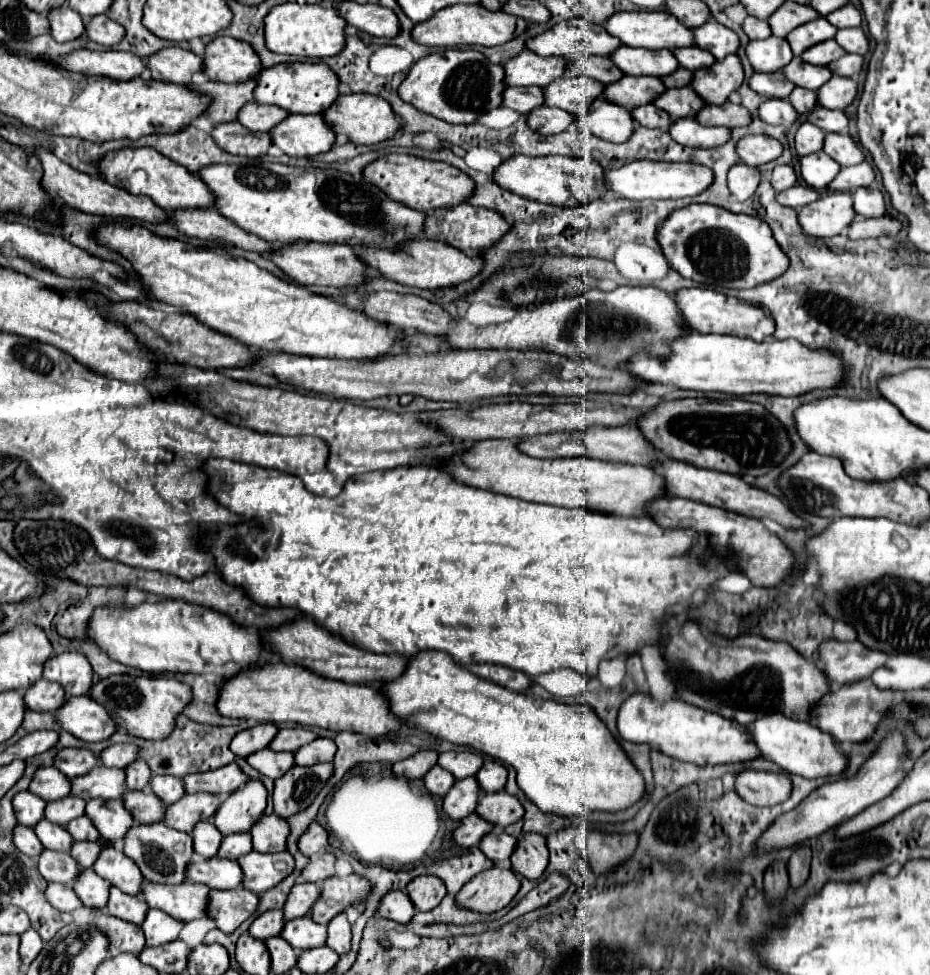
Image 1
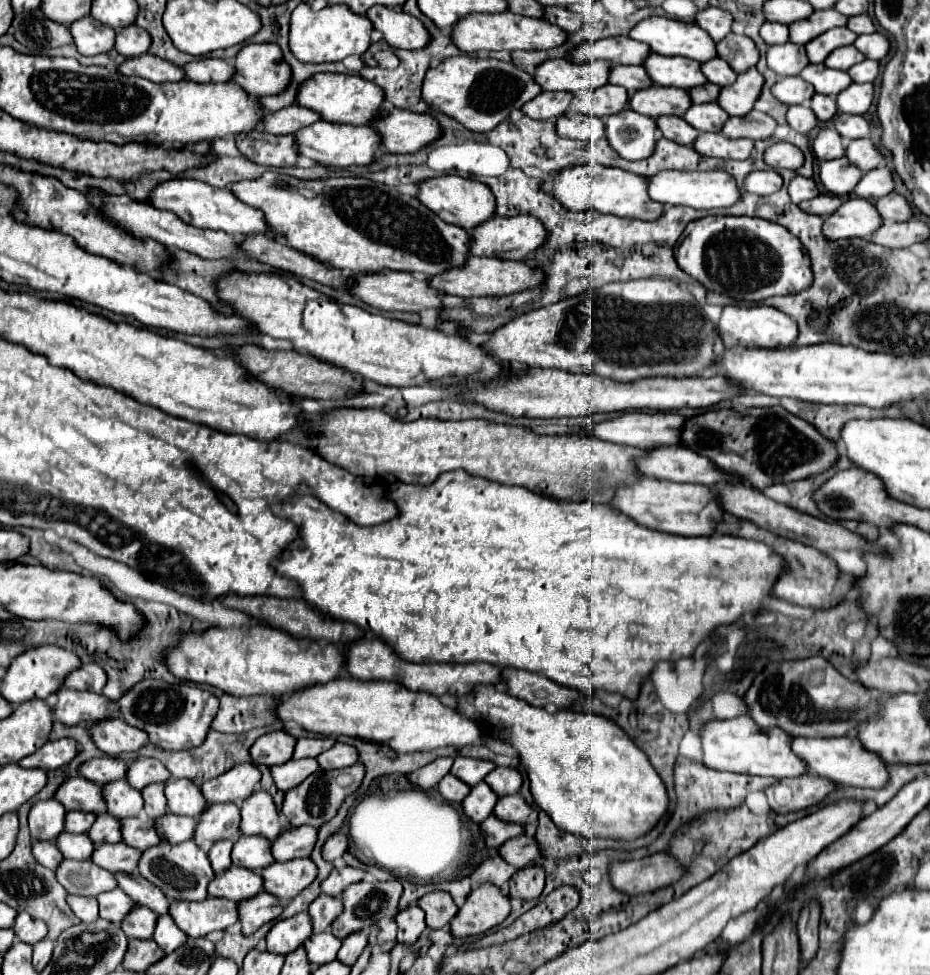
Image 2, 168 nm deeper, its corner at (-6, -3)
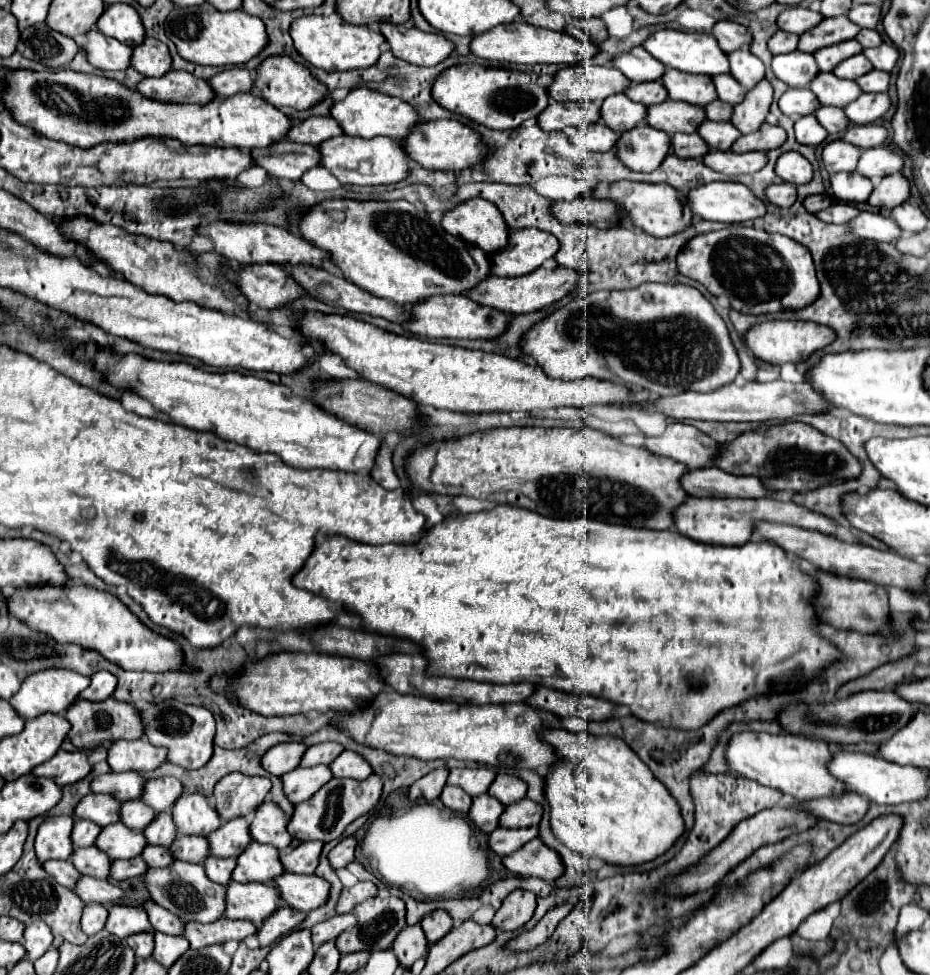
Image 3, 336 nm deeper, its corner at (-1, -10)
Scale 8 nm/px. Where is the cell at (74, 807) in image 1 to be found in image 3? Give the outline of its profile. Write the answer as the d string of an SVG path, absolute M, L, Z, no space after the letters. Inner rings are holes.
M75 821L73 831L71 831L71 841L75 847L91 847L95 843L95 837L99 835L101 827L93 821Z

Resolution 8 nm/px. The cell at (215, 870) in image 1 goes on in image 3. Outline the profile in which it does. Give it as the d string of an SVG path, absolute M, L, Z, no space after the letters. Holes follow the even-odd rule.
M229 881L225 893L225 917L247 919L259 925L273 909L279 907L277 889L265 883L237 883Z

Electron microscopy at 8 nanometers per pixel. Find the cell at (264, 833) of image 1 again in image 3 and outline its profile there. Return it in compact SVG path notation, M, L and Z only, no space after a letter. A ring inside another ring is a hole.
M305 841L293 847L287 853L281 853L281 863L285 871L291 873L315 873L315 867L319 863L319 853L321 853L323 843L321 841Z

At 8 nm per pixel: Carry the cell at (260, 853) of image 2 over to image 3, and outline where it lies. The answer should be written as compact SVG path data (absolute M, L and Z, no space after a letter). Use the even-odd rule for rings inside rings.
M251 841L245 847L245 851L237 857L237 867L233 869L233 879L239 883L249 883L249 881L271 883L273 877L283 873L277 857L279 857L279 853L271 845Z

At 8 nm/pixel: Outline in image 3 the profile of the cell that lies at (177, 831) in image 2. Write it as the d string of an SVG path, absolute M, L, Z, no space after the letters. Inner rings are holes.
M177 835L169 851L173 853L175 859L193 861L193 863L201 863L209 855L207 841L201 835Z

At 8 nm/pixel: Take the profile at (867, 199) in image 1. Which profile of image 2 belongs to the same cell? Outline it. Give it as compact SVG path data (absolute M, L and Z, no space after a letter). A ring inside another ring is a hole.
M892 192L892 194L884 196L884 198L880 198L880 200L876 202L876 208L878 208L878 212L880 212L880 216L882 216L884 220L906 222L906 220L910 220L910 218L914 216L910 202L908 202L902 194L896 194L896 192Z

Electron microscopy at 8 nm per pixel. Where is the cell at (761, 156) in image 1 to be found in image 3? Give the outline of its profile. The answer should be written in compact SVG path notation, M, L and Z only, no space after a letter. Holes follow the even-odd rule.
M789 151L779 155L777 163L775 163L775 173L793 185L803 185L809 183L813 177L813 167L811 163L797 151Z

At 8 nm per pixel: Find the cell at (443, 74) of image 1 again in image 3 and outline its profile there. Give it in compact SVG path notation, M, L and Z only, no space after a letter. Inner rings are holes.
M465 63L445 69L433 83L433 99L451 113L463 115L487 129L515 129L525 119L537 117L547 107L545 87L537 85L537 75L531 71L495 69L475 63Z

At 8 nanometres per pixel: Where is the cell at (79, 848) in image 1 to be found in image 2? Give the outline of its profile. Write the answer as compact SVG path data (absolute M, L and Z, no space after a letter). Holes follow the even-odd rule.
M124 842L102 844L102 846L96 846L96 852L92 854L92 862L104 870L110 870L110 872L134 874L134 870L138 868L140 856L142 856L142 852L126 846Z

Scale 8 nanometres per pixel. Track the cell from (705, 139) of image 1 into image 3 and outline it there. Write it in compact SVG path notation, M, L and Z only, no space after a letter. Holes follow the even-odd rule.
M709 151L703 157L703 163L713 171L721 171L727 175L743 175L755 173L767 163L765 153L733 153L733 151Z

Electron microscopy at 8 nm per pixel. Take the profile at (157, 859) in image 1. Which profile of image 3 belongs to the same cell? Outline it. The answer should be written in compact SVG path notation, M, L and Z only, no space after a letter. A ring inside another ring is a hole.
M175 859L167 867L149 867L141 879L151 899L183 921L211 923L217 921L225 911L225 887L209 881L201 863L187 863Z

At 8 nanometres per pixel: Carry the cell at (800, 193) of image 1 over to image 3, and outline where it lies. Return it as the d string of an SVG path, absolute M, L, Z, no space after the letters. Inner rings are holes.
M835 201L833 205L829 205L829 209L817 211L815 217L825 221L825 223L847 223L849 219L853 219L853 215L857 215L859 209L849 205L849 203L839 203Z

